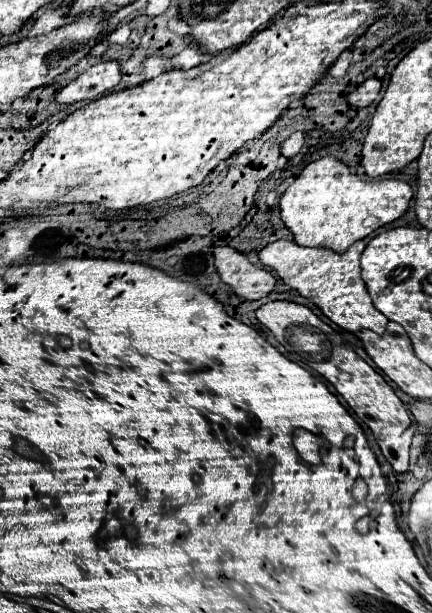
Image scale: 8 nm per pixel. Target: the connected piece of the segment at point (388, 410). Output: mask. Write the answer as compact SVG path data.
M266 302L256 310L256 318L290 354L300 358L300 364L324 376L338 390L338 394L348 402L356 416L372 430L382 454L392 464L392 468L396 472L406 472L412 436L406 436L404 432L412 426L412 418L390 384L368 362L364 362L336 330L332 330L306 306L294 302Z

